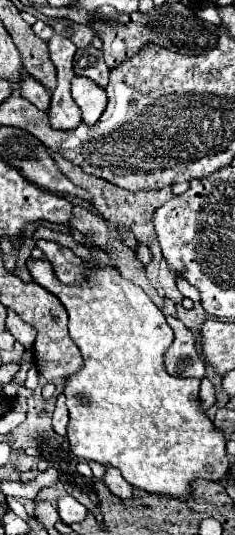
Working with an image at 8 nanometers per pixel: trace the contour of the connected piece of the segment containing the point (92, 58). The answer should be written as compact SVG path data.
M95 47L77 49L77 53L75 53L75 73L89 77L91 81L99 83L101 87L105 87L107 81L109 81L109 69L103 61L103 53Z

